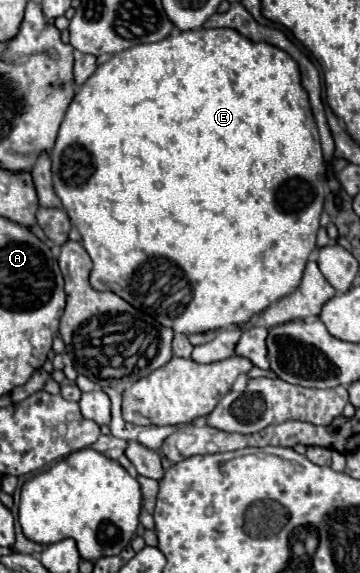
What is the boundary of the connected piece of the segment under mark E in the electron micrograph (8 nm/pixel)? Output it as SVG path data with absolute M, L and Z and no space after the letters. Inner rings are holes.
M190 29L174 31L162 41L140 43L122 53L112 55L110 61L96 67L86 83L76 91L52 149L54 191L60 197L72 225L82 235L82 245L94 261L90 285L98 291L112 291L132 307L148 311L158 323L176 333L192 335L226 329L230 325L248 323L250 317L264 311L270 303L286 297L300 285L306 261L316 249L316 233L320 227L320 213L326 199L326 169L316 141L316 121L310 109L308 93L302 87L298 63L282 49L270 43L254 43L236 29Z

